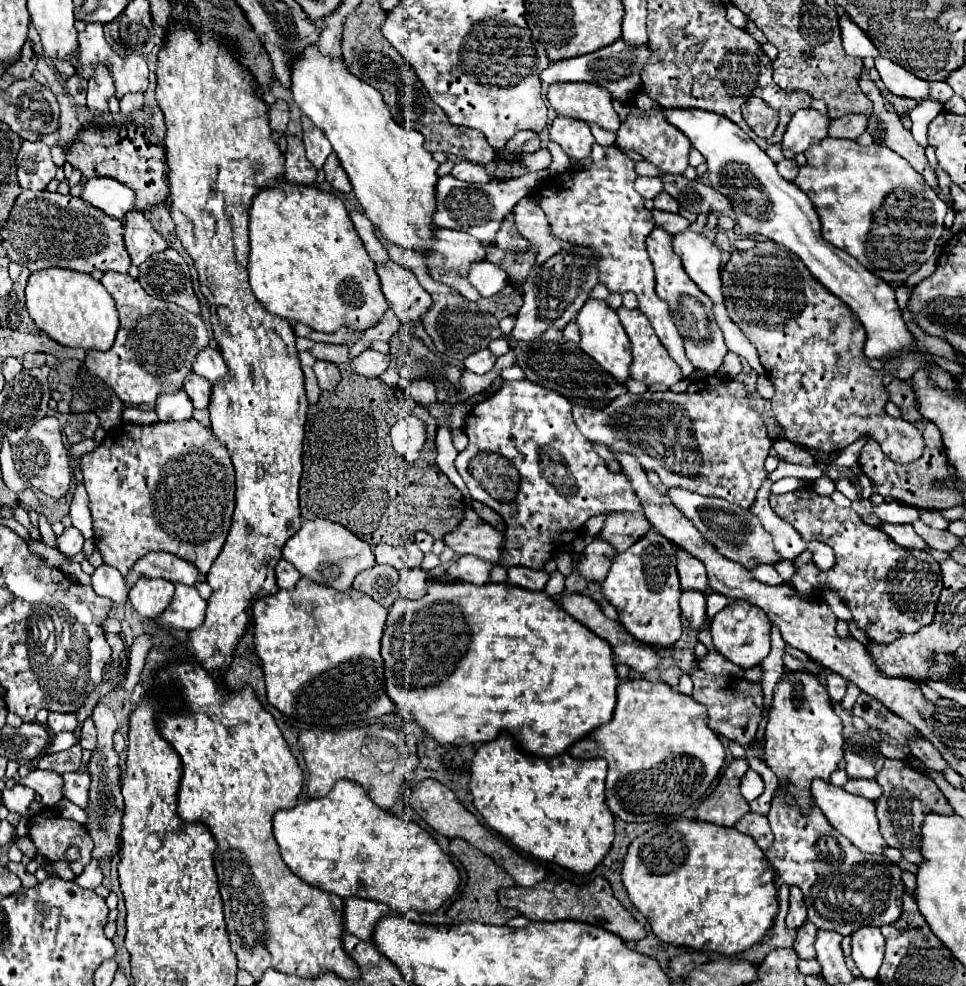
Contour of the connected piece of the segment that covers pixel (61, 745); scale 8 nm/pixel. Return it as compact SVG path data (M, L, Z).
M60 732L58 736L54 736L54 738L52 738L48 752L60 752L60 750L68 750L68 748L72 748L76 742L78 742L76 732Z

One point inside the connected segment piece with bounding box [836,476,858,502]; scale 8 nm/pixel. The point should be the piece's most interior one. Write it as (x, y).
(844, 485)

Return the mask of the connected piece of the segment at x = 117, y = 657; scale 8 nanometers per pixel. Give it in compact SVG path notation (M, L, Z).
M106 634L106 640L112 648L112 656L110 656L110 662L104 668L104 678L102 678L100 686L82 704L82 708L86 712L92 712L102 696L120 688L122 680L126 678L126 672L128 672L128 648L126 648L124 640L118 634Z

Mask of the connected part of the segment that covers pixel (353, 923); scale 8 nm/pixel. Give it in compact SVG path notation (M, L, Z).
M346 898L344 900L344 924L346 930L360 940L372 942L374 924L392 910L386 904L374 900L360 900L360 898Z

